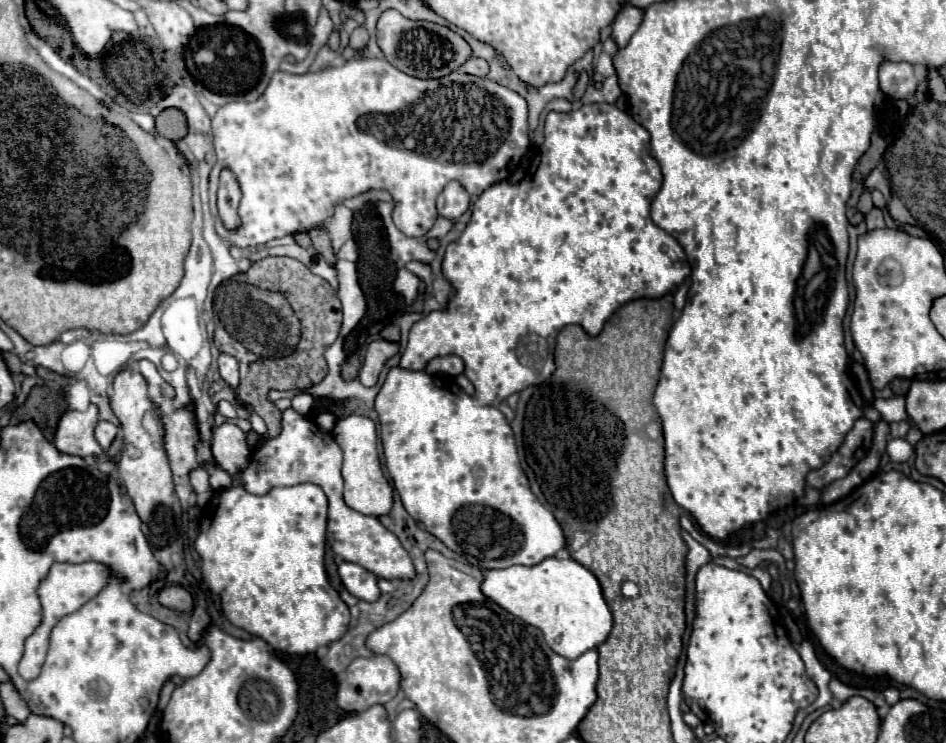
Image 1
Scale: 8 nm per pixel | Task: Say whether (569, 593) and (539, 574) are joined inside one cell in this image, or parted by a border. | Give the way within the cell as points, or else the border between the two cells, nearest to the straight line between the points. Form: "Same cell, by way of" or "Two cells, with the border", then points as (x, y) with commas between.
Same cell, by way of (543, 589)

